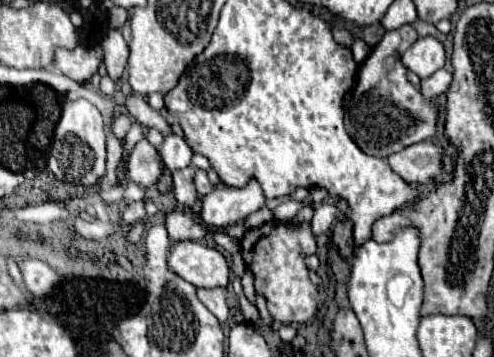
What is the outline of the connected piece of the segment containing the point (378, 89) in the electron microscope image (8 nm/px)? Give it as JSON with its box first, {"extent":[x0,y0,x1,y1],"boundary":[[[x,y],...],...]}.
{"extent":[344,24,436,158],"boundary":[[[410,24],[386,32],[380,44],[360,64],[356,88],[344,104],[346,130],[352,140],[370,156],[386,158],[410,144],[430,138],[436,130],[434,106],[408,82],[407,69],[400,64],[400,54],[404,54],[416,38],[418,34]]]}

